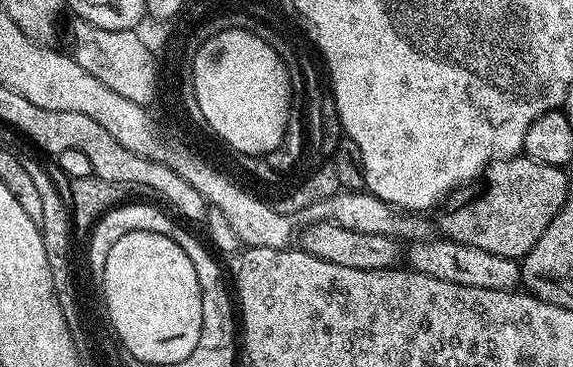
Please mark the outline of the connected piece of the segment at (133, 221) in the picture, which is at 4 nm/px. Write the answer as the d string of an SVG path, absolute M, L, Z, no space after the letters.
M142 200L126 202L107 211L97 221L87 238L88 244L93 248L93 265L101 265L101 262L107 264L107 252L111 252L111 244L127 236L127 232L155 232L168 235L171 240L175 240L175 244L179 244L179 248L183 248L183 252L187 252L187 256L191 256L191 264L195 264L195 276L199 276L199 292L203 300L203 328L199 336L199 346L227 348L234 345L239 338L239 318L235 313L235 298L231 293L230 283L229 286L225 283L225 274L221 271L220 264L213 259L214 253L210 249L199 247L193 238L189 238L188 234L182 233L181 230L168 228L168 223L161 218L161 209L160 205L152 206L149 200Z

